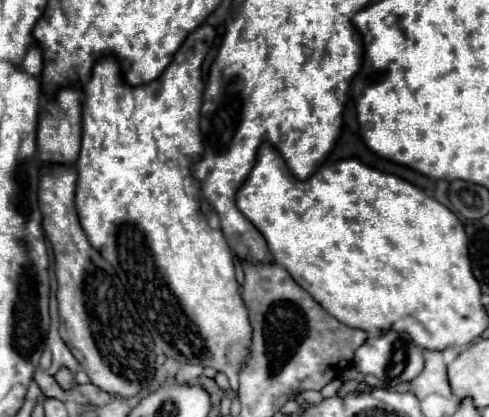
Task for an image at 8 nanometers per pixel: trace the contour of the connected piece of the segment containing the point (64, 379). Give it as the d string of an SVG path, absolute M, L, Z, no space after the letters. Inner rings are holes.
M61 368L61 370L55 374L55 380L57 380L57 384L59 384L63 390L71 390L71 388L73 388L73 374L71 374L67 368Z

